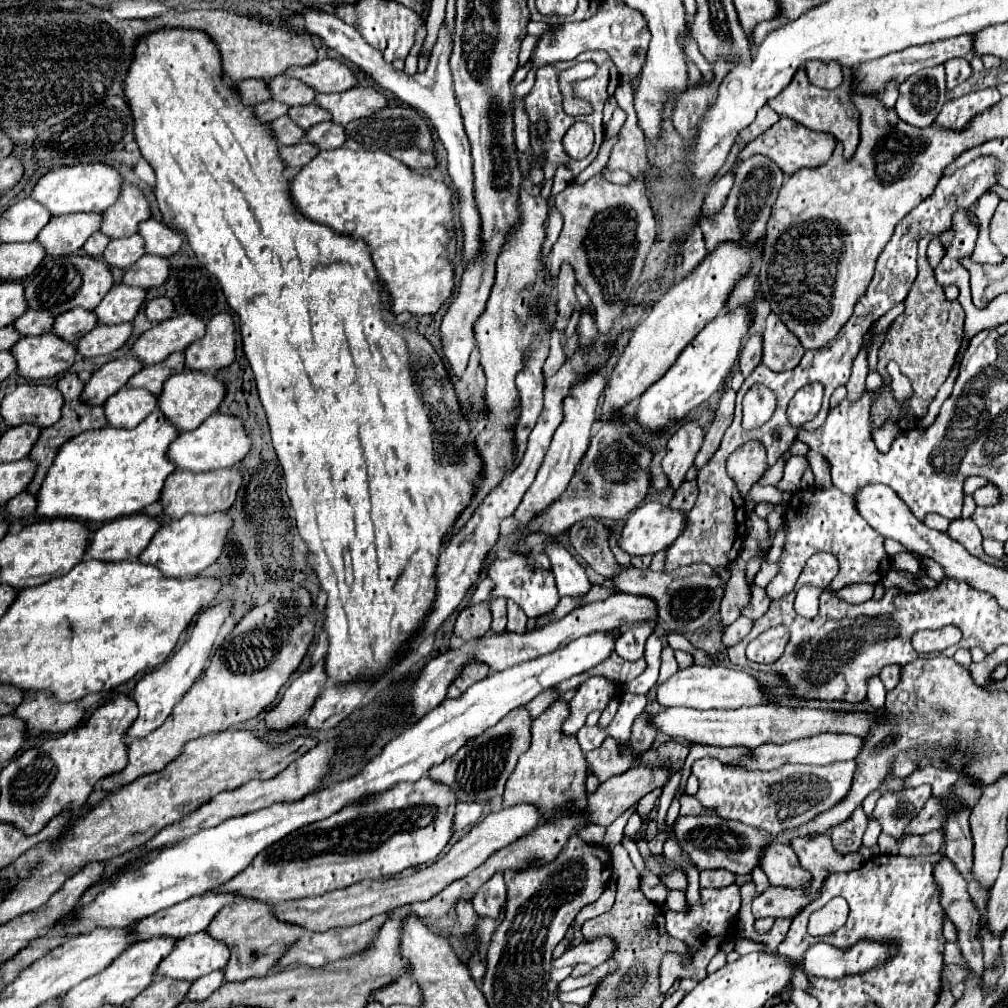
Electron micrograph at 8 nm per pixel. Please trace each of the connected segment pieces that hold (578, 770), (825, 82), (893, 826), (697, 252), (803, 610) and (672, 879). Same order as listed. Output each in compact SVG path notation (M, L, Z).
M558 699L556 705L552 705L552 709L546 709L540 717L532 721L530 749L524 755L520 755L518 765L506 783L504 807L512 807L518 803L532 803L546 817L556 807L574 807L576 811L582 811L586 807L586 787L582 789L582 775L586 779L586 761L576 737L566 735L562 731L562 723L566 719L568 719L568 703L564 699Z
M808 61L806 73L808 73L808 79L822 89L836 89L844 81L842 67L836 65L836 61L830 61L828 65L824 65L822 61Z
M920 785L916 789L902 789L902 791L888 791L878 799L870 819L880 823L882 833L900 839L904 835L904 829L908 827L908 821L912 821L912 817L920 813L930 795L932 795L930 785Z
M694 225L692 231L690 231L690 237L686 237L684 245L682 245L682 255L684 255L684 261L682 261L682 267L676 271L676 279L680 281L682 277L686 277L706 255L706 245L704 245L704 235L700 231L700 225Z
M804 586L800 588L800 594L796 595L795 610L798 615L806 618L814 618L818 615L819 597L821 588Z
M672 869L672 871L666 871L660 875L660 879L664 881L664 885L668 889L686 889L686 877L680 869Z

